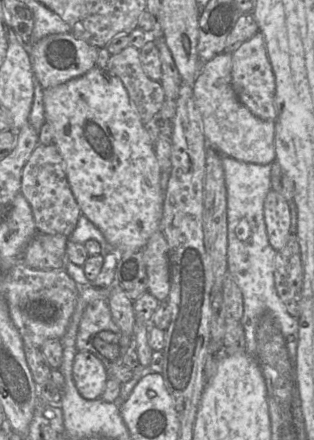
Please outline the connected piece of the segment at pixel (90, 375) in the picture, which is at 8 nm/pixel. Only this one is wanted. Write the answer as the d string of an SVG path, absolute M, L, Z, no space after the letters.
M78 351L73 363L73 379L80 395L88 400L102 398L108 372L94 354Z

